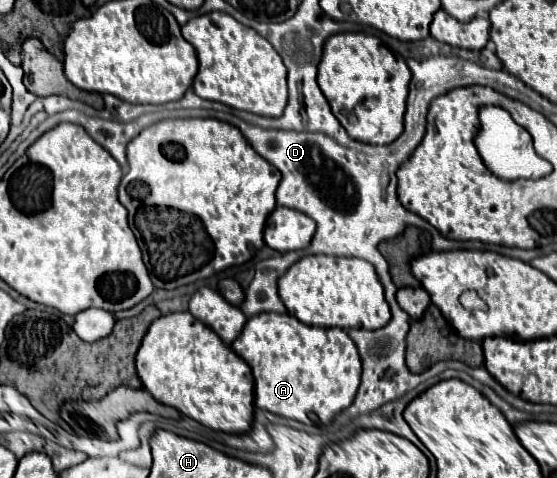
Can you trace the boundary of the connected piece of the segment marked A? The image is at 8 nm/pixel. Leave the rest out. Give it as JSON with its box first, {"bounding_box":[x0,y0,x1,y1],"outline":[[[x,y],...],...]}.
{"bounding_box":[232,312,362,426],"outline":[[[264,312],[260,316],[248,318],[242,334],[234,340],[232,350],[252,368],[252,374],[256,380],[256,388],[254,388],[256,406],[304,424],[328,426],[336,414],[340,414],[352,404],[360,386],[362,362],[358,356],[358,348],[350,340],[348,332],[340,328],[308,326],[290,314]]]}

